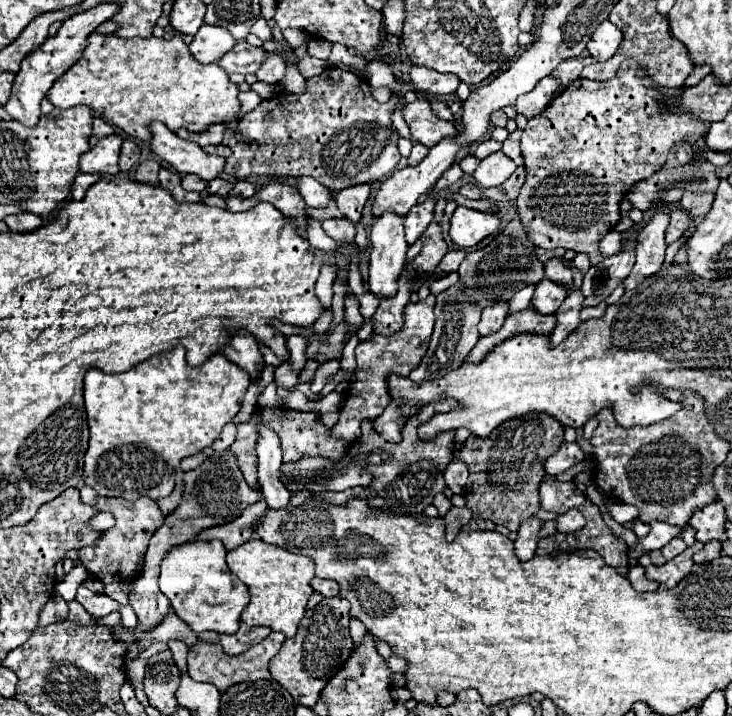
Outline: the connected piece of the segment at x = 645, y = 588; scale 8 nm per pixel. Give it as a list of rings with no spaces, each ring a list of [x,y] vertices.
[[[633,566],[627,574],[631,586],[637,590],[637,592],[653,592],[653,590],[659,590],[659,584],[657,582],[651,582],[647,576],[645,576],[645,570],[641,566]]]

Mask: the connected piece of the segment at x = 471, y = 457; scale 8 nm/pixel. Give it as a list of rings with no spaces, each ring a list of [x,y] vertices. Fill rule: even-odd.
[[[521,416],[521,420],[505,420],[501,428],[495,428],[489,436],[469,436],[459,452],[459,458],[469,466],[469,480],[465,486],[465,500],[467,508],[473,510],[475,518],[493,520],[495,524],[505,526],[509,532],[517,532],[519,524],[533,514],[539,512],[539,484],[545,476],[545,460],[561,446],[563,442],[563,428],[553,420],[553,416]]]

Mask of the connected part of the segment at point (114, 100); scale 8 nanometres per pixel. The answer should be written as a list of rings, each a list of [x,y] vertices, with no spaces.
[[[93,32],[93,34],[89,36],[89,44],[87,44],[87,48],[83,50],[81,58],[79,58],[63,76],[59,76],[59,80],[57,80],[57,82],[51,86],[51,90],[47,92],[47,100],[49,100],[53,106],[57,106],[57,108],[71,108],[71,106],[77,106],[77,104],[89,106],[97,116],[101,116],[101,118],[105,116],[105,120],[107,120],[109,124],[121,128],[125,134],[149,142],[149,140],[151,140],[151,132],[149,132],[147,124],[153,122],[153,120],[163,122],[171,132],[177,132],[179,128],[185,128],[185,130],[189,130],[189,132],[203,132],[209,124],[225,124],[227,128],[233,128],[233,130],[235,130],[235,128],[237,128],[237,110],[241,108],[241,104],[239,104],[239,100],[237,100],[237,94],[239,94],[239,88],[237,88],[237,84],[233,84],[233,82],[229,80],[227,72],[225,72],[219,64],[199,64],[199,62],[191,56],[189,46],[181,40],[181,36],[173,36],[173,38],[169,38],[169,40],[165,40],[165,38],[155,38],[155,36],[151,36],[151,38],[129,38],[129,40],[125,40],[125,38],[119,38],[119,36],[115,36],[115,34],[107,34],[107,36],[105,36],[105,34]]]

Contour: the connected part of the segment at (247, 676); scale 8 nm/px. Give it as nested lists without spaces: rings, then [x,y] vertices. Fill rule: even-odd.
[[[271,632],[261,644],[253,646],[249,652],[243,652],[241,656],[229,656],[229,654],[225,654],[221,644],[197,642],[195,646],[189,648],[189,658],[187,658],[189,676],[191,676],[193,680],[197,680],[197,682],[215,684],[221,692],[227,692],[233,684],[239,684],[239,682],[269,680],[271,674],[269,674],[269,670],[267,670],[267,664],[269,664],[269,660],[279,652],[283,640],[285,640],[285,634],[281,634],[281,632]]]

